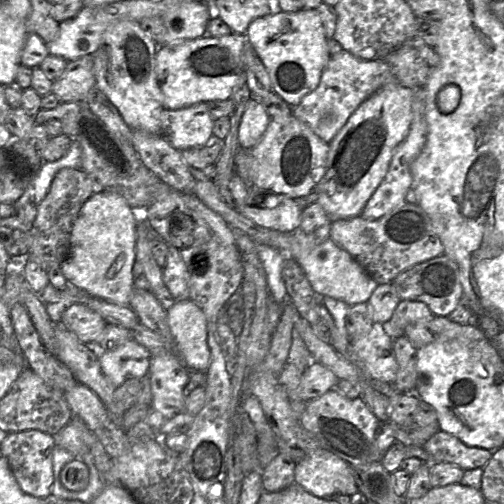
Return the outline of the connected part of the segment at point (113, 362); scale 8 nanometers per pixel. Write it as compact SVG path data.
M134 338L111 349L96 348L105 376L117 387L130 379L142 380L150 367L150 352Z

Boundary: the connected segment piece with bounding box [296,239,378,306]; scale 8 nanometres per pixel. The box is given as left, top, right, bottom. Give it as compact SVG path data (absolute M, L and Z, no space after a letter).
M331 239L325 240L306 254L296 259L313 290L321 296L329 296L349 306L368 302L378 283L345 249Z

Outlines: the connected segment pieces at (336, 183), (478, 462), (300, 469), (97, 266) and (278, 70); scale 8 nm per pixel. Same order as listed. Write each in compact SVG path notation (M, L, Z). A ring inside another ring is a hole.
M397 81L386 84L358 106L329 143L326 172L314 190L331 221L360 215L384 179L395 148L409 132L414 91Z
M442 430L427 440L423 449L430 455L432 463L455 464L464 471L483 468L493 455L490 450L469 447Z
M322 446L296 463L295 483L314 496L352 496L359 492L351 465Z
M103 190L93 194L82 206L71 234L70 252L61 269L70 285L89 295L109 300L121 306L129 306L131 292L135 288L132 268L136 262L138 211L133 210L119 194Z
M317 9L296 12L275 10L255 18L249 24L246 35L268 72L272 88L289 106L298 105L303 97L316 89L332 55Z

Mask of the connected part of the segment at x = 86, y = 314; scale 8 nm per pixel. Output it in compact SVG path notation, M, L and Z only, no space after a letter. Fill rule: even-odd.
M85 303L67 307L62 314L62 323L87 345L95 345L97 336L107 326L104 318Z

